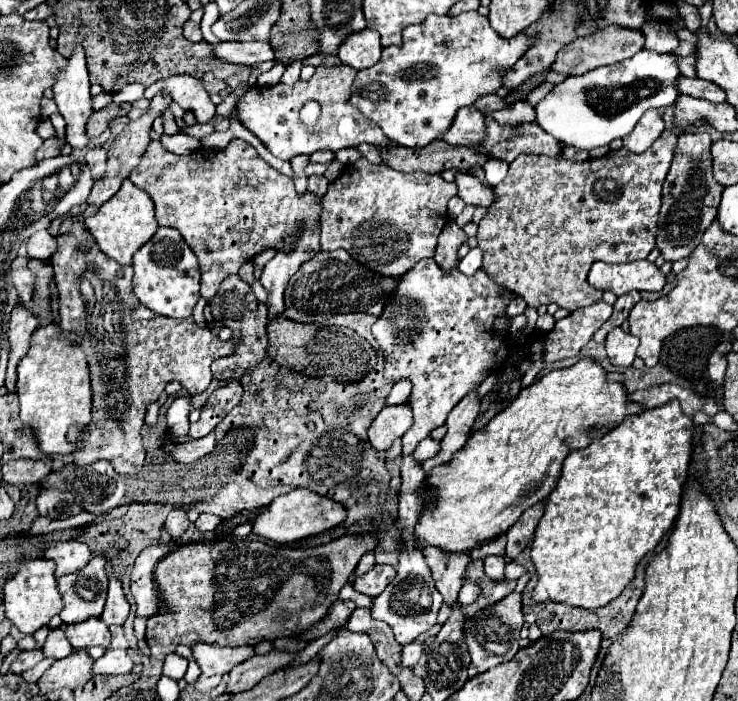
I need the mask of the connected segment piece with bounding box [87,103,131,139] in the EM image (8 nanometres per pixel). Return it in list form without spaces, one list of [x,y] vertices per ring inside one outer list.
[[[111,103],[99,111],[93,111],[89,121],[87,121],[87,137],[93,139],[93,137],[99,137],[113,119],[121,117],[121,115],[127,115],[131,109],[131,103]]]

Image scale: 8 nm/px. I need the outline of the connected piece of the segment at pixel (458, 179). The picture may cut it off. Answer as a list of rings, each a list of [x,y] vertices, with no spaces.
[[[457,173],[455,175],[455,183],[457,183],[457,189],[459,189],[457,195],[467,205],[483,205],[483,207],[489,207],[495,201],[493,189],[481,185],[471,173]]]

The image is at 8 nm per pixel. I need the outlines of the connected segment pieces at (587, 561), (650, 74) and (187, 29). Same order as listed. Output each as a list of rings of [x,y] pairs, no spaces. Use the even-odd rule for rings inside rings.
[[[669,401],[667,405],[659,407],[659,409],[647,409],[641,415],[635,417],[627,417],[623,419],[623,423],[619,423],[617,427],[599,433],[599,431],[589,431],[589,445],[585,449],[573,449],[567,459],[563,461],[563,469],[561,469],[561,477],[557,481],[557,487],[551,491],[551,495],[545,499],[545,515],[541,517],[537,529],[535,529],[535,537],[533,537],[533,547],[531,547],[531,561],[537,569],[537,585],[533,589],[533,601],[543,603],[543,601],[555,601],[555,603],[565,603],[571,607],[583,607],[583,609],[597,609],[607,605],[609,601],[613,601],[615,597],[619,597],[619,593],[623,591],[623,587],[633,579],[635,573],[635,565],[639,563],[639,559],[649,553],[651,549],[655,549],[655,545],[663,539],[663,535],[671,529],[677,513],[679,513],[679,501],[681,501],[681,489],[683,489],[683,481],[687,477],[687,469],[689,469],[689,459],[691,459],[691,451],[693,451],[693,419],[681,413],[679,401]]]
[[[641,49],[631,59],[597,67],[579,77],[567,77],[535,105],[535,123],[563,145],[585,151],[609,145],[613,139],[623,139],[647,109],[667,109],[675,103],[679,95],[677,81],[681,77],[677,61],[679,55],[675,53]],[[645,89],[651,91],[649,97],[643,93]]]
[[[197,9],[191,13],[189,21],[183,25],[183,35],[185,39],[189,41],[201,41],[201,31],[199,31],[199,23],[201,23],[201,17],[203,17],[203,9]]]

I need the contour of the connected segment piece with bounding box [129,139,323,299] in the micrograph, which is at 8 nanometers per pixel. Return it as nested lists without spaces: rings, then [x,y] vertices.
[[[233,139],[225,149],[201,147],[189,155],[169,153],[159,141],[149,141],[147,151],[143,153],[135,171],[131,171],[129,179],[153,199],[157,223],[177,229],[197,255],[201,269],[201,297],[205,299],[211,299],[217,293],[219,283],[227,275],[235,275],[239,267],[251,261],[257,253],[265,249],[291,251],[291,247],[299,243],[303,231],[317,227],[319,215],[323,211],[321,197],[309,191],[297,193],[291,177],[269,167],[257,155],[257,151],[241,139]]]

